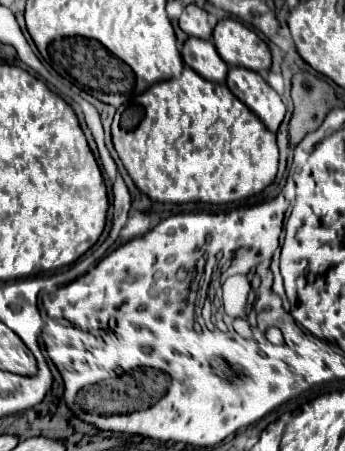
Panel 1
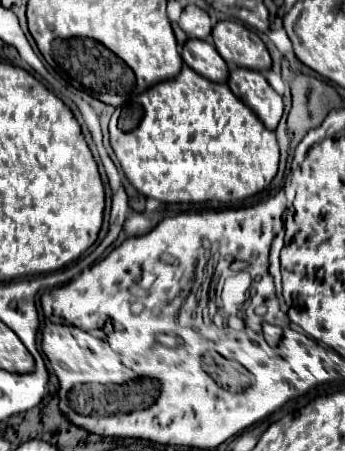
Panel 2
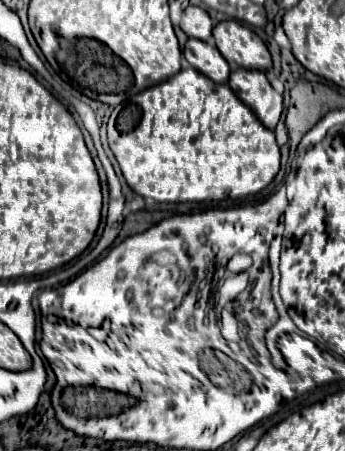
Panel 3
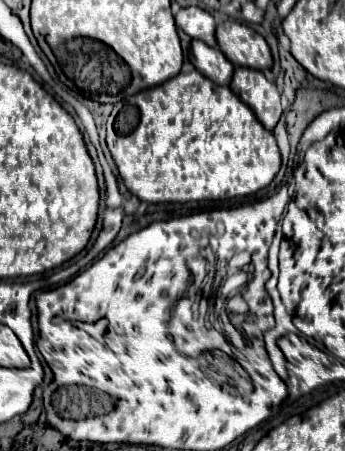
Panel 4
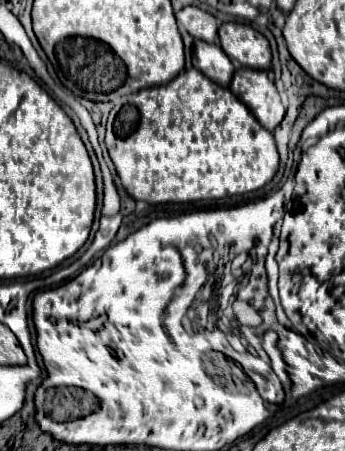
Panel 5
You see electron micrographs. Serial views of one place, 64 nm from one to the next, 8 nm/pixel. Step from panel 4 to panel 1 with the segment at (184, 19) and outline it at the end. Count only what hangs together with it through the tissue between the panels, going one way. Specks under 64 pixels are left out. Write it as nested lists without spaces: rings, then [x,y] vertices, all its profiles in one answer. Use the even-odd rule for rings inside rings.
[[[190,4],[184,8],[178,26],[188,34],[188,36],[196,36],[202,40],[210,40],[212,38],[212,26],[208,24],[208,14],[198,8],[196,4]]]

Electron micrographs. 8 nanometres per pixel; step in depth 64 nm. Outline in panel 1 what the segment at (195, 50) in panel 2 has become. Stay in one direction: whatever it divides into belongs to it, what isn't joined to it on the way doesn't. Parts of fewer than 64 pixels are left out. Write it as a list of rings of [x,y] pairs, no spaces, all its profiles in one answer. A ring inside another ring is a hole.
[[[188,38],[182,46],[182,60],[200,76],[210,82],[224,82],[228,74],[226,62],[218,56],[216,48],[208,40]]]

